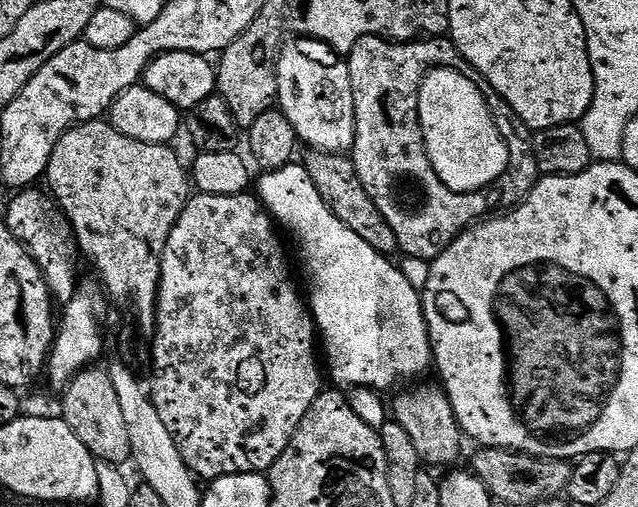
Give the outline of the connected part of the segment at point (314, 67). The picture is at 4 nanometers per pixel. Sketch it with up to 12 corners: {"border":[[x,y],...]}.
{"border":[[277,56],[276,105],[306,147],[348,155],[349,63]]}

